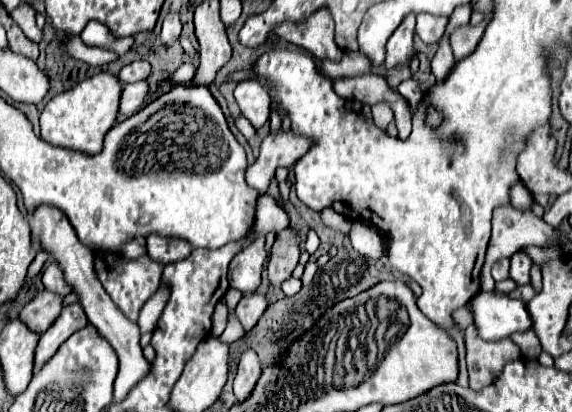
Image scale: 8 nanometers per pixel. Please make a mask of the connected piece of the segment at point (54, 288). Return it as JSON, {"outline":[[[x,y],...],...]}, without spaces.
{"outline":[[[52,261],[46,269],[44,269],[44,275],[42,275],[42,283],[44,287],[61,297],[65,297],[71,293],[71,287],[66,283],[62,270],[56,261]]]}

